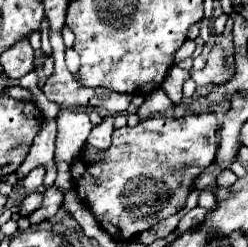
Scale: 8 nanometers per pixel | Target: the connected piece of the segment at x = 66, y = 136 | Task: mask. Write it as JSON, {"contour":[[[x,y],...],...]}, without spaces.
{"contour":[[[62,109],[57,117],[57,136],[54,161],[72,163],[72,159],[80,153],[80,147],[88,139],[92,123],[84,111]]]}

